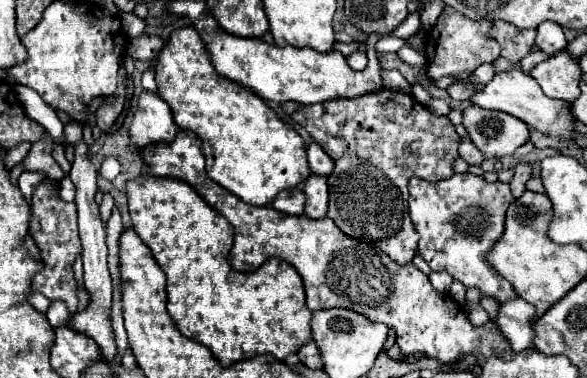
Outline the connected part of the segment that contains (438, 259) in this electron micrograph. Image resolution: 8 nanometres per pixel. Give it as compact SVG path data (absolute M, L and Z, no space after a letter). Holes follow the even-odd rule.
M453 174L443 182L427 182L423 178L413 176L409 180L409 214L415 230L419 232L419 254L435 272L447 270L455 280L459 280L467 288L477 288L483 296L495 298L499 304L517 298L515 288L503 280L495 268L487 262L487 256L495 242L505 232L505 212L509 204L515 200L511 196L509 184L505 182L485 182L475 174ZM481 212L485 218L485 228L479 232L471 230L471 220L475 220Z

